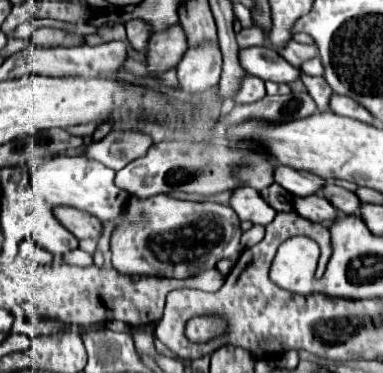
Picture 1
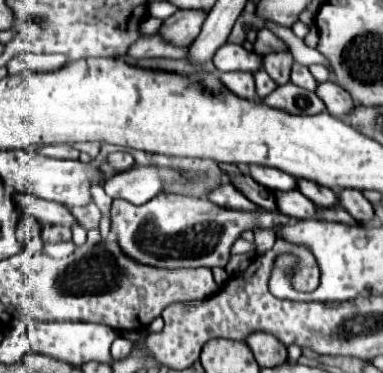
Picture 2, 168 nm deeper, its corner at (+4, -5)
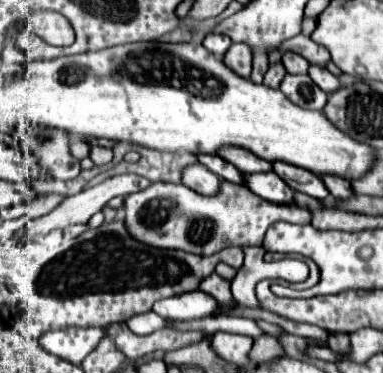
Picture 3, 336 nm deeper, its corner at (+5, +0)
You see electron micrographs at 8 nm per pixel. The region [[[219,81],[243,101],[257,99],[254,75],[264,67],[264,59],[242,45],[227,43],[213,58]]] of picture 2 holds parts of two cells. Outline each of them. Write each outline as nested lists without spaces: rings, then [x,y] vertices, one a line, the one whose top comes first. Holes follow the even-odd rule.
[[[227,43],[217,50],[213,64],[218,73],[242,72],[255,75],[264,67],[264,59],[242,45]]]
[[[242,72],[218,73],[219,81],[230,90],[235,97],[243,101],[255,101],[257,99],[255,78],[253,74]]]

